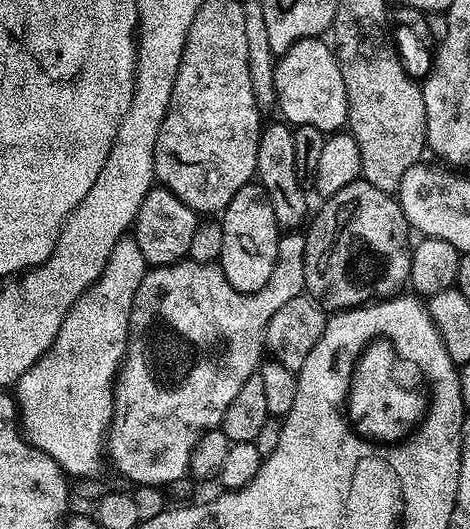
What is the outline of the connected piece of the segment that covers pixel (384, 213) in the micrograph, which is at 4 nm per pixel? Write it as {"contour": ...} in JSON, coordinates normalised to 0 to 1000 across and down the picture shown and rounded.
{"contour":[[[764,338],[740,346],[740,353],[723,353],[715,369],[691,374],[683,386],[685,397],[657,412],[660,433],[649,435],[649,552],[694,588],[753,584],[760,577],[845,556],[853,548],[847,544],[862,541],[872,527],[877,469],[877,456],[864,450],[864,408],[845,378],[832,367],[809,361],[809,353],[791,353],[791,346]]]}

